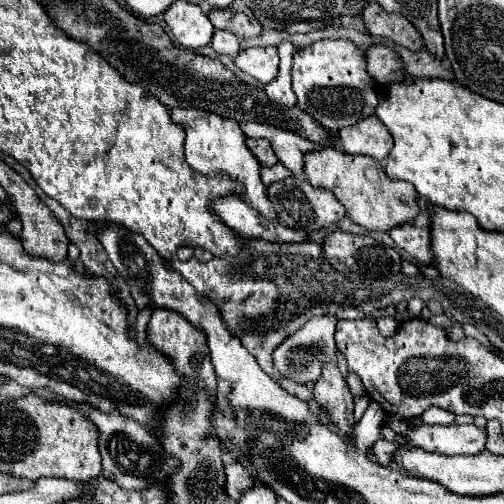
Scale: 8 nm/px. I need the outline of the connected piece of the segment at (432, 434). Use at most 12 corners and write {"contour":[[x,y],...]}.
{"contour":[[385,422],[413,446],[441,456],[477,454],[487,432],[475,424],[412,427]]}

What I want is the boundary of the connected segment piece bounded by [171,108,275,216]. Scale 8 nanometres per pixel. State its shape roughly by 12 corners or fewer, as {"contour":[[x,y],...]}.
{"contour":[[173,108],[185,158],[205,176],[227,174],[243,200],[275,216],[261,166],[235,120]]}

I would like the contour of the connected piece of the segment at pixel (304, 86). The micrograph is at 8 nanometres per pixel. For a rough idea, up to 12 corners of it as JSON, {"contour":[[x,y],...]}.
{"contour":[[349,40],[297,50],[297,106],[331,132],[379,96]]}

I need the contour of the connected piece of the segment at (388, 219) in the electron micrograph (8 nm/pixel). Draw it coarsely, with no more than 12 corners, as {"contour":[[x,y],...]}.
{"contour":[[327,146],[305,176],[349,218],[389,232],[421,212],[409,182],[381,162]]}

